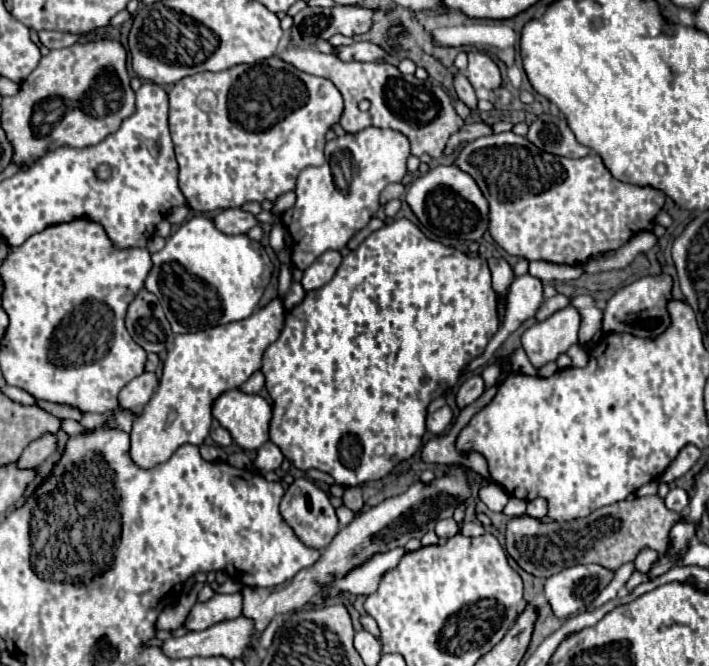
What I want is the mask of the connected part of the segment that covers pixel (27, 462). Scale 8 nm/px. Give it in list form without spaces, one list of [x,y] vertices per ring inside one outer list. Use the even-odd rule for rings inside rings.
[[[56,435],[40,437],[38,441],[32,441],[24,453],[18,459],[18,469],[34,469],[38,467],[52,451],[56,451]]]

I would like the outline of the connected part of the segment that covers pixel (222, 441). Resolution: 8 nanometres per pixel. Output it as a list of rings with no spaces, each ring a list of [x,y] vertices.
[[[216,427],[216,429],[212,429],[210,437],[212,437],[214,443],[220,445],[220,447],[228,447],[228,445],[232,443],[232,437],[230,437],[230,433],[228,433],[224,427]]]

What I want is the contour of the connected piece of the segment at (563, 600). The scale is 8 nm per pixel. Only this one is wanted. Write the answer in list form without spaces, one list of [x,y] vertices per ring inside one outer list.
[[[574,565],[546,579],[544,597],[550,603],[552,613],[566,619],[584,611],[586,605],[610,583],[610,577],[614,577],[614,573],[600,565]]]

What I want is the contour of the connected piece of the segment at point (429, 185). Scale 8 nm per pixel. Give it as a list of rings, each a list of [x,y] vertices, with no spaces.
[[[438,165],[426,175],[418,177],[406,193],[406,201],[420,219],[420,223],[440,237],[456,237],[478,241],[488,231],[488,201],[478,183],[456,165]]]

